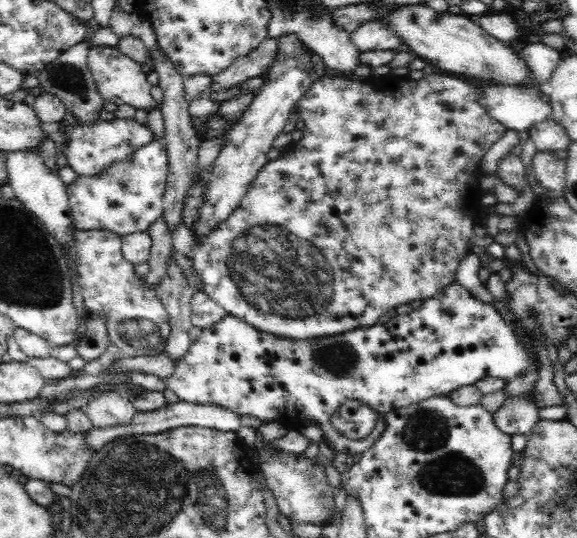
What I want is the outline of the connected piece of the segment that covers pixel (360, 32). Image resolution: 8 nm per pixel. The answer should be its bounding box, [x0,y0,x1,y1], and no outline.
[349,21,403,52]

